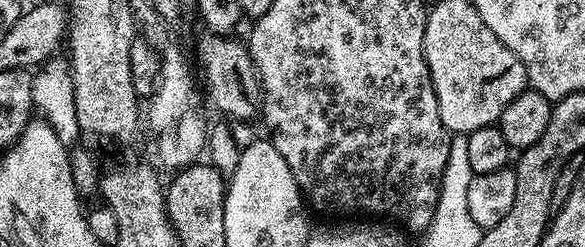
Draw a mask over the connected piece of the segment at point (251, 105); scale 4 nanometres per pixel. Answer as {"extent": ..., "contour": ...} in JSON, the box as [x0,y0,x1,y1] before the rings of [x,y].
{"extent":[195,32,263,120],"contour":[[[208,32],[201,33],[199,43],[195,46],[195,54],[199,57],[199,68],[197,70],[203,73],[203,82],[201,80],[202,89],[205,91],[205,98],[208,103],[211,102],[223,114],[228,114],[231,118],[239,118],[235,120],[247,120],[243,118],[251,118],[260,113],[261,103],[263,101],[263,89],[259,83],[259,73],[255,67],[255,62],[251,58],[251,51],[246,45],[243,46],[238,42],[235,36],[226,34],[212,34]]]}

